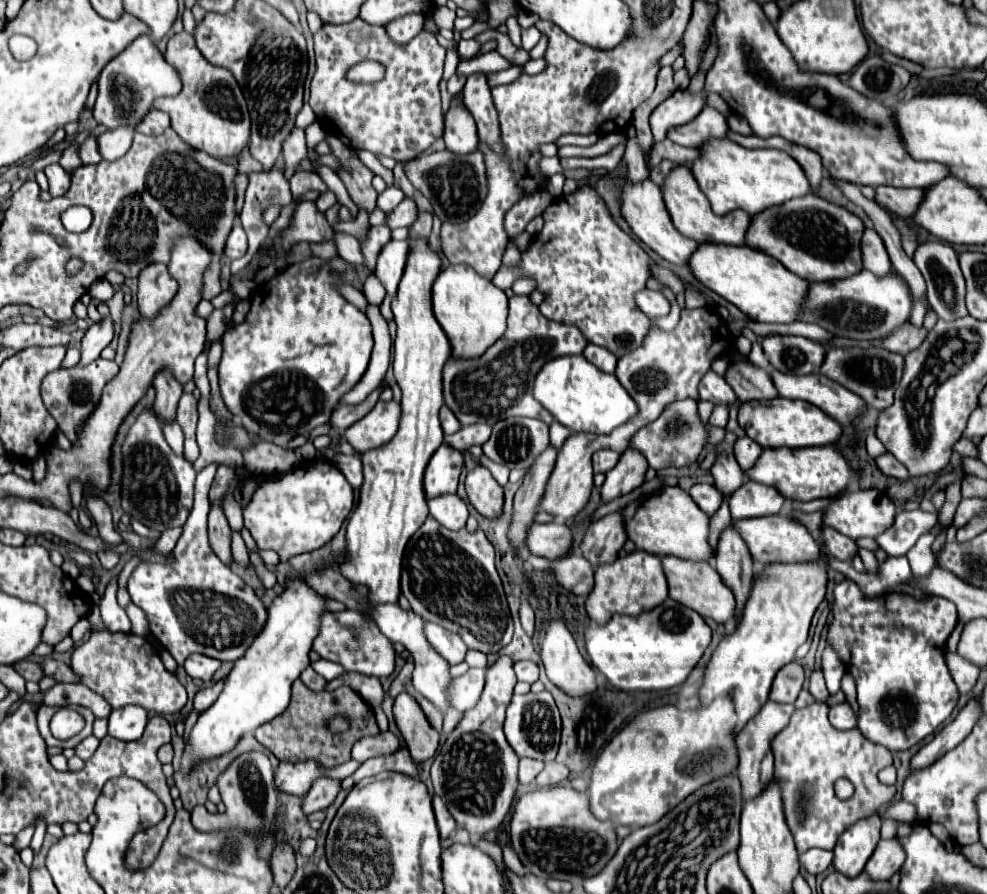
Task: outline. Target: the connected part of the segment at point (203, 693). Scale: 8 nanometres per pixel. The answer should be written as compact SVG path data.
M219 681L219 683L213 683L213 685L199 689L199 693L195 695L195 709L205 711L207 707L211 707L217 701L219 693L223 691L223 685L225 685L225 681Z

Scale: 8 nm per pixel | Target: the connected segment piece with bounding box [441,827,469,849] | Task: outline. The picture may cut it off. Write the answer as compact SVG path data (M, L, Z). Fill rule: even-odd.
M457 827L457 829L455 829L455 833L453 833L451 837L447 837L447 839L443 839L443 841L441 841L443 849L445 849L445 847L449 847L451 843L469 843L469 833L467 833L465 829Z

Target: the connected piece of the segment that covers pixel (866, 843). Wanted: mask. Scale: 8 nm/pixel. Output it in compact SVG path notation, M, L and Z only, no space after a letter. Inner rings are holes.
M879 815L867 817L851 825L837 841L833 853L833 867L835 871L847 875L847 877L857 877L869 857L873 855L877 843L879 843L879 829L881 829L881 819Z

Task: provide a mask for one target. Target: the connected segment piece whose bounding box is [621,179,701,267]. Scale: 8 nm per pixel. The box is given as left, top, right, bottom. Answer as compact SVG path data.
M643 181L639 185L625 185L625 191L623 191L623 217L627 219L627 223L633 227L635 235L647 245L651 247L659 257L663 257L665 261L673 263L673 265L679 265L679 267L689 267L689 257L699 249L699 241L695 239L689 239L685 235L681 235L673 221L671 221L671 215L663 203L663 193L661 189L651 181Z

